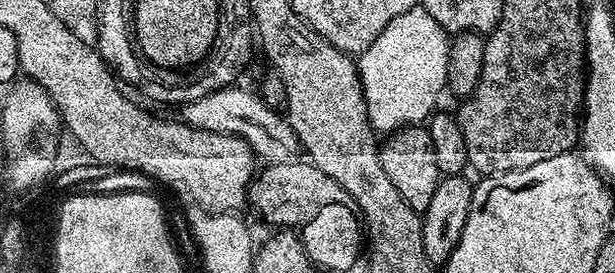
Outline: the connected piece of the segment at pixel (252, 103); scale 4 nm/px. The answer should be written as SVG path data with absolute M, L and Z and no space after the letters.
M223 87L214 89L195 101L187 101L176 113L177 120L188 127L196 127L200 131L216 131L217 133L231 133L249 143L259 158L266 163L281 163L293 161L299 156L300 146L298 137L292 131L289 120L279 110L268 107L257 92L249 93L246 89Z

